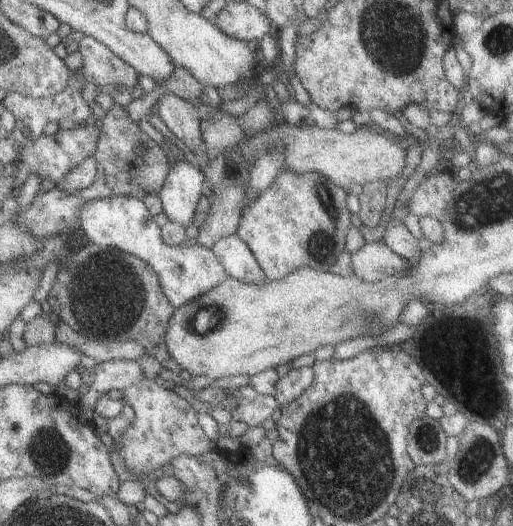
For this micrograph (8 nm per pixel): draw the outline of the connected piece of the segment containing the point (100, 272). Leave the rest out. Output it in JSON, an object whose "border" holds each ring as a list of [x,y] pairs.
{"border":[[[89,241],[61,264],[47,302],[61,321],[85,338],[106,342],[133,339],[144,348],[145,355],[156,357],[161,362],[169,358],[164,337],[175,307],[166,299],[157,273],[148,263],[132,254]]]}

